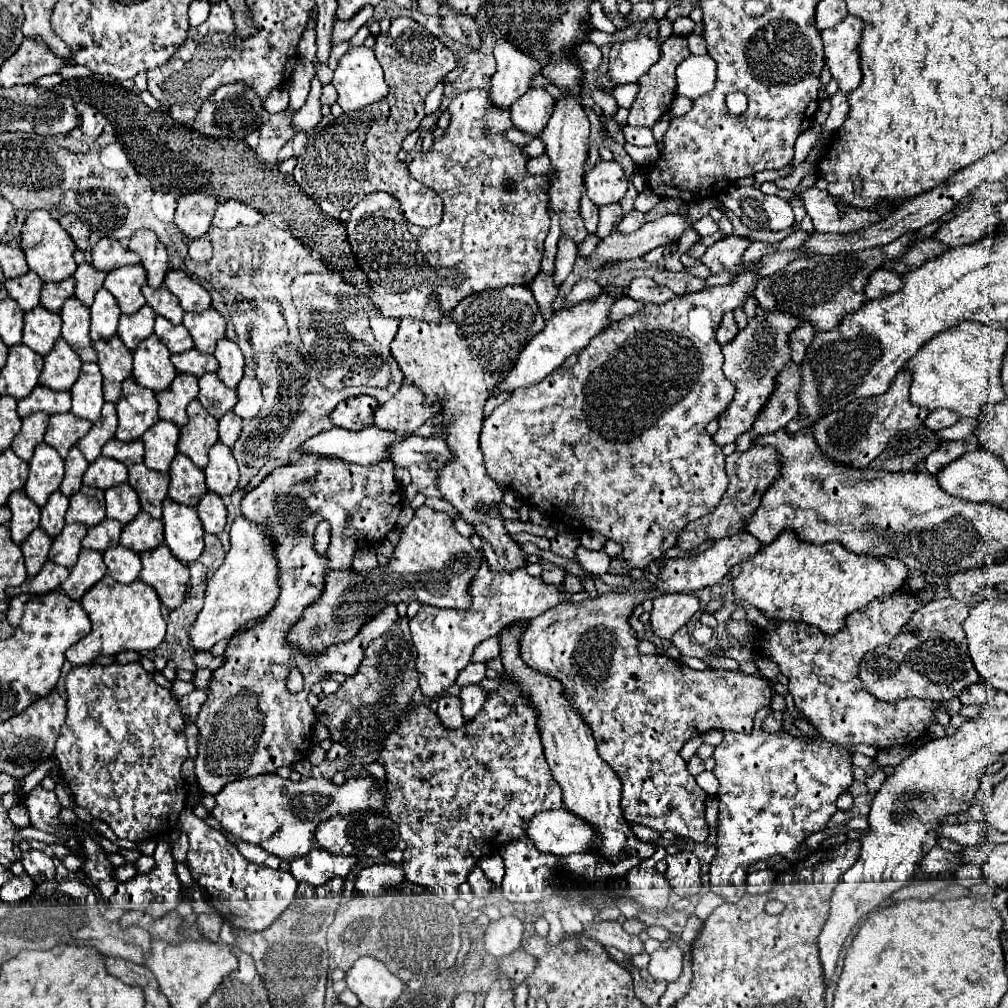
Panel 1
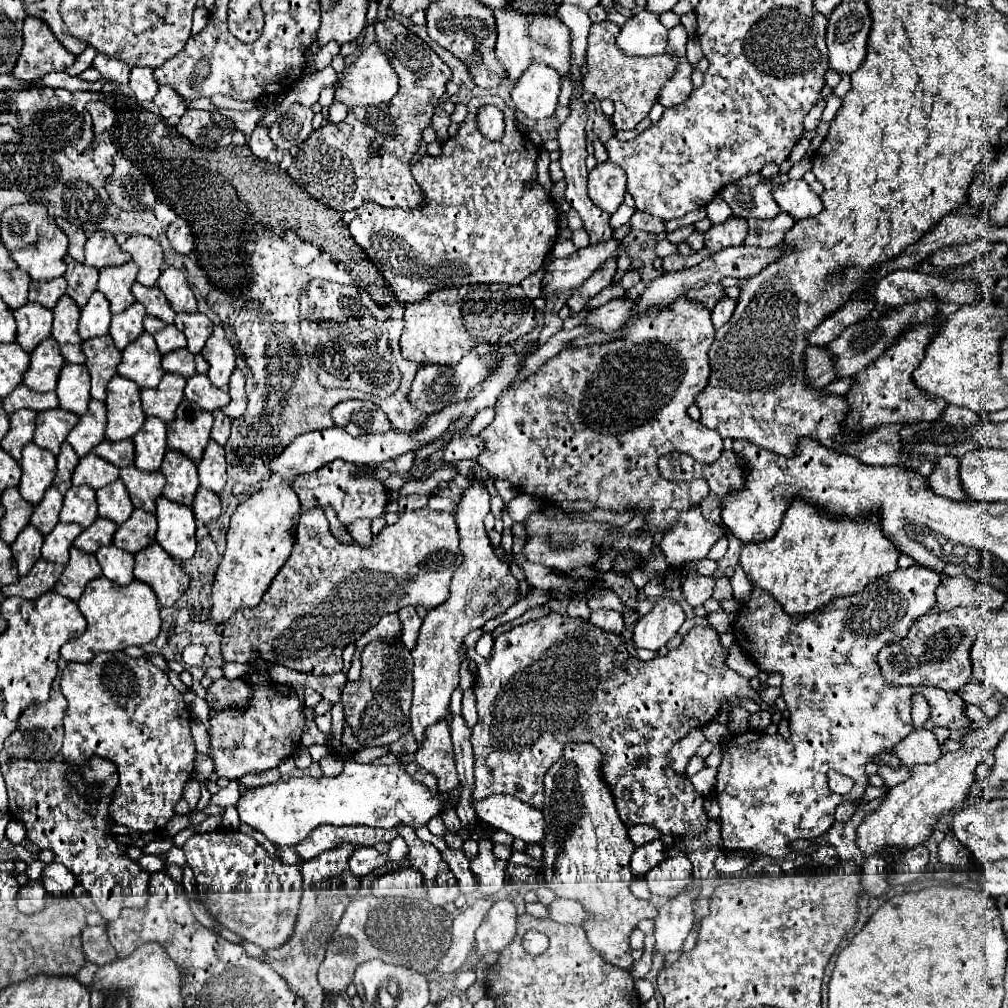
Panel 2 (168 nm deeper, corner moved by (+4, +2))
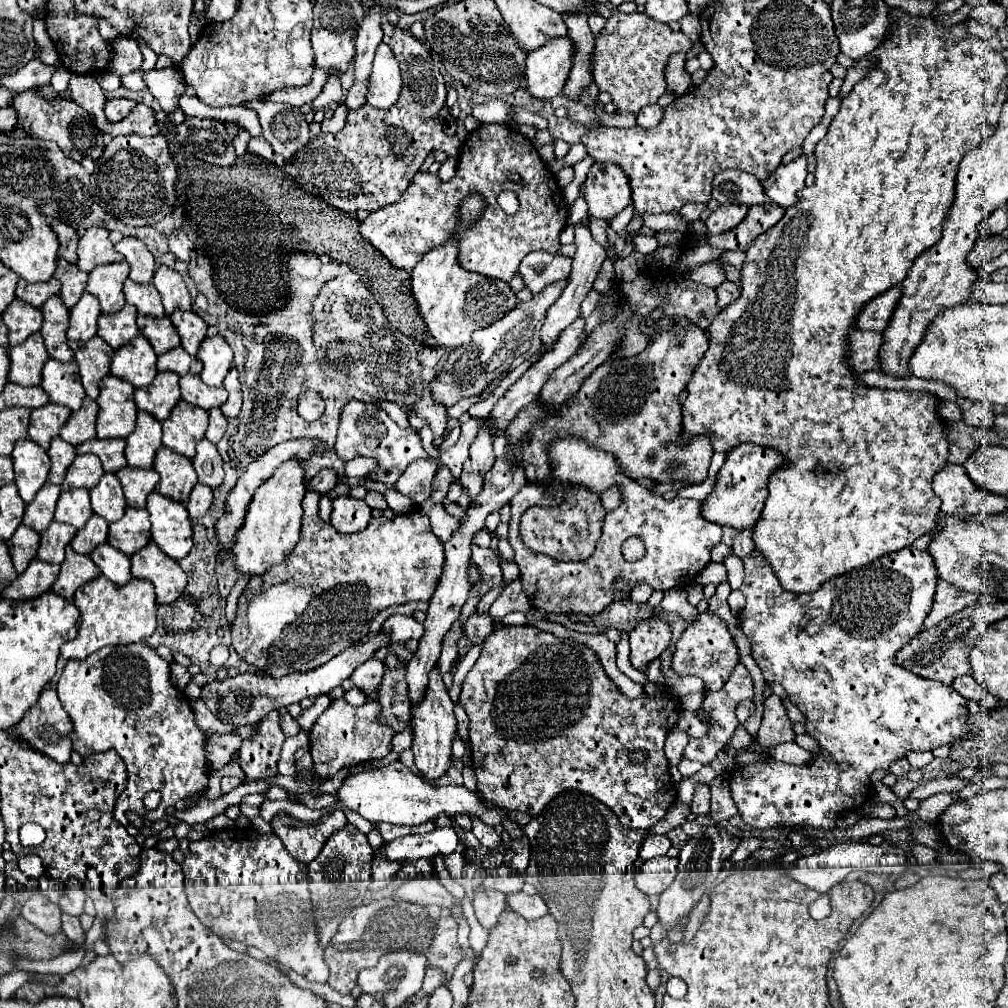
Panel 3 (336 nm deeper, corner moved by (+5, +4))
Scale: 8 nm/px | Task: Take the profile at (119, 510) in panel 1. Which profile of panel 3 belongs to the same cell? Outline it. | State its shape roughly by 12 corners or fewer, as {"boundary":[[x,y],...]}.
{"boundary":[[114,473],[90,489],[96,515],[122,519],[126,499]]}

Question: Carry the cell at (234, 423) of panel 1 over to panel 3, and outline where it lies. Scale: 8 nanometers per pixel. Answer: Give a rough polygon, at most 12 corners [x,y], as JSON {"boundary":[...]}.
{"boundary":[[220,407],[210,409],[206,439],[218,443],[226,431]]}

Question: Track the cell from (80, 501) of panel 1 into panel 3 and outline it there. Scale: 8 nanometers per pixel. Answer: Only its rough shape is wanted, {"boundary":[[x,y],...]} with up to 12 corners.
{"boundary":[[86,489],[58,499],[54,521],[82,529],[92,517]]}

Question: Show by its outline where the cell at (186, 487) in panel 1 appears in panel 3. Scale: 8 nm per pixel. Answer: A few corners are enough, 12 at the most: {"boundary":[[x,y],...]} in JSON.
{"boundary":[[160,447],[156,491],[186,503],[198,483],[192,461]]}

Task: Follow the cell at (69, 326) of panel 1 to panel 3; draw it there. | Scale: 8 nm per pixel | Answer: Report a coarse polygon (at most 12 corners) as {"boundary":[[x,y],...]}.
{"boundary":[[58,295],[42,307],[42,337],[52,359],[72,361],[68,309]]}

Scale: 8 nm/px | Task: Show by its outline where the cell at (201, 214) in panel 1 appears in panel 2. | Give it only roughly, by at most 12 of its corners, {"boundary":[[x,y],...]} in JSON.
{"boundary":[[177,217],[167,227],[167,239],[179,253],[191,253],[195,237],[189,223]]}

